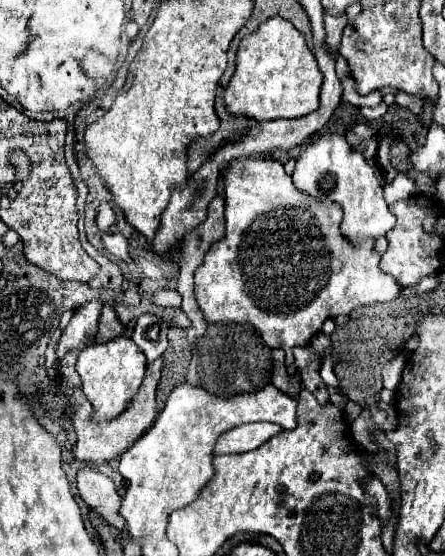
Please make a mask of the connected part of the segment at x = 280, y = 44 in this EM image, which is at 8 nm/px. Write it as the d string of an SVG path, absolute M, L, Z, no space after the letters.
M274 16L262 22L256 32L242 38L236 54L236 70L224 88L224 104L230 114L254 120L302 118L320 106L320 86L322 72L304 36L292 22Z

